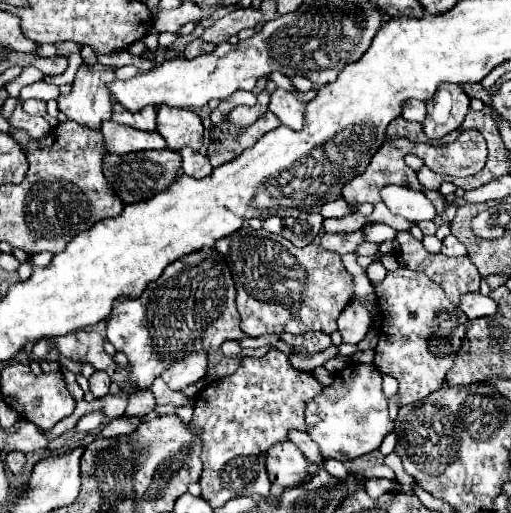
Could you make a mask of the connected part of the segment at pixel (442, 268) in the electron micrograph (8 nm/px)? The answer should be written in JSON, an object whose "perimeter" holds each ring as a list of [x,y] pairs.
{"perimeter":[[[397,232],[395,240],[399,242],[401,246],[401,260],[407,268],[413,268],[413,270],[421,270],[425,272],[431,280],[435,280],[437,284],[443,286],[447,298],[459,306],[459,300],[463,294],[469,294],[469,292],[479,292],[479,282],[481,282],[481,276],[477,272],[477,268],[471,264],[469,256],[459,256],[459,258],[449,258],[445,254],[431,254],[423,248],[423,244],[419,240],[415,240],[409,232]]]}

